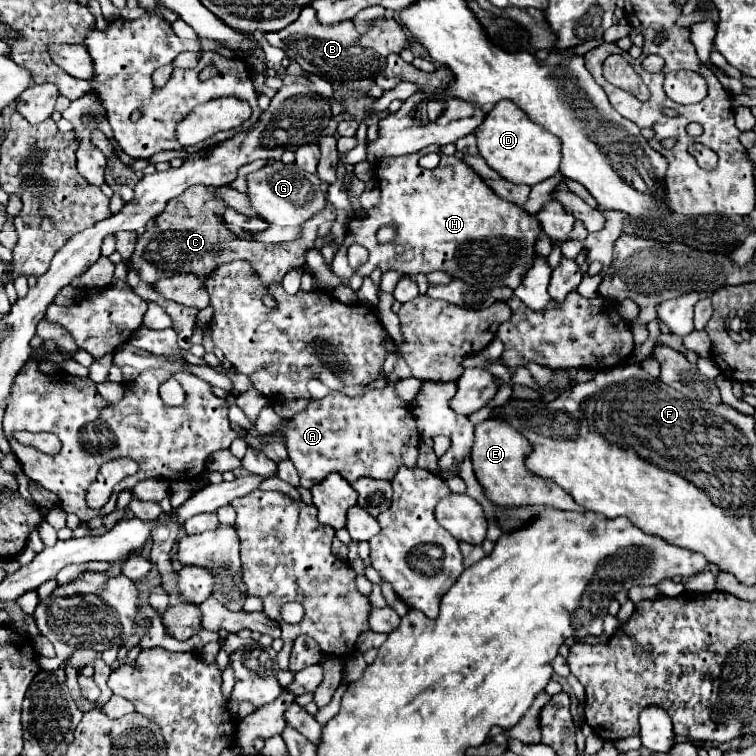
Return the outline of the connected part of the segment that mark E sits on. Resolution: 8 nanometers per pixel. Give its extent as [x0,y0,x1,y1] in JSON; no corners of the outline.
[473,420,585,512]

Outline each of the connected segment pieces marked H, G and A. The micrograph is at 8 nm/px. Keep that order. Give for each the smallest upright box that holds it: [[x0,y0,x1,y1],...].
[[331,146,541,288],[247,162,325,226],[273,378,421,490]]

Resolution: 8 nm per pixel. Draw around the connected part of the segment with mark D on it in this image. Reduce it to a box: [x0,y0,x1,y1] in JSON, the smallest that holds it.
[477,100,561,184]

